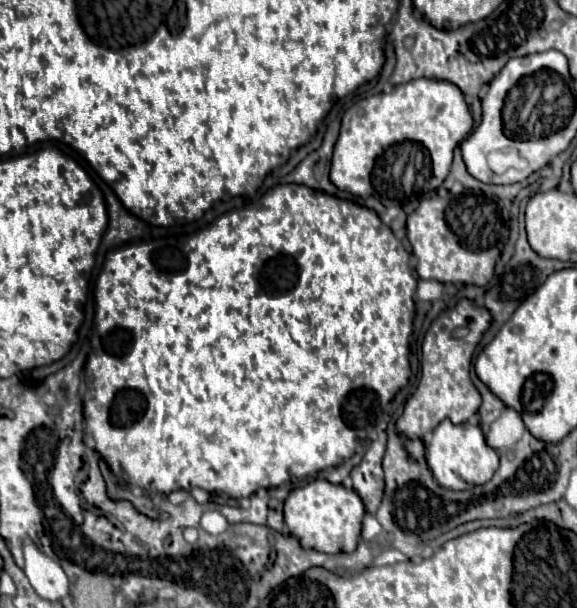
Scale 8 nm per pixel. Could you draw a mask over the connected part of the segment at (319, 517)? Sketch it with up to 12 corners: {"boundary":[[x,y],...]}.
{"boundary":[[314,480],[284,504],[302,548],[354,552],[364,504]]}

